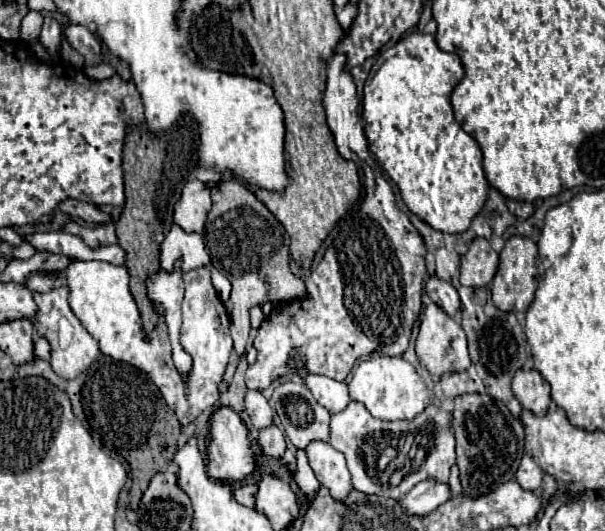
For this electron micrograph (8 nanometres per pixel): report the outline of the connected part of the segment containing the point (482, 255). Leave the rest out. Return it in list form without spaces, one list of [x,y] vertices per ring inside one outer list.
[[[474,238],[460,264],[460,284],[470,288],[484,288],[492,282],[498,268],[498,254],[490,248],[486,238]]]

